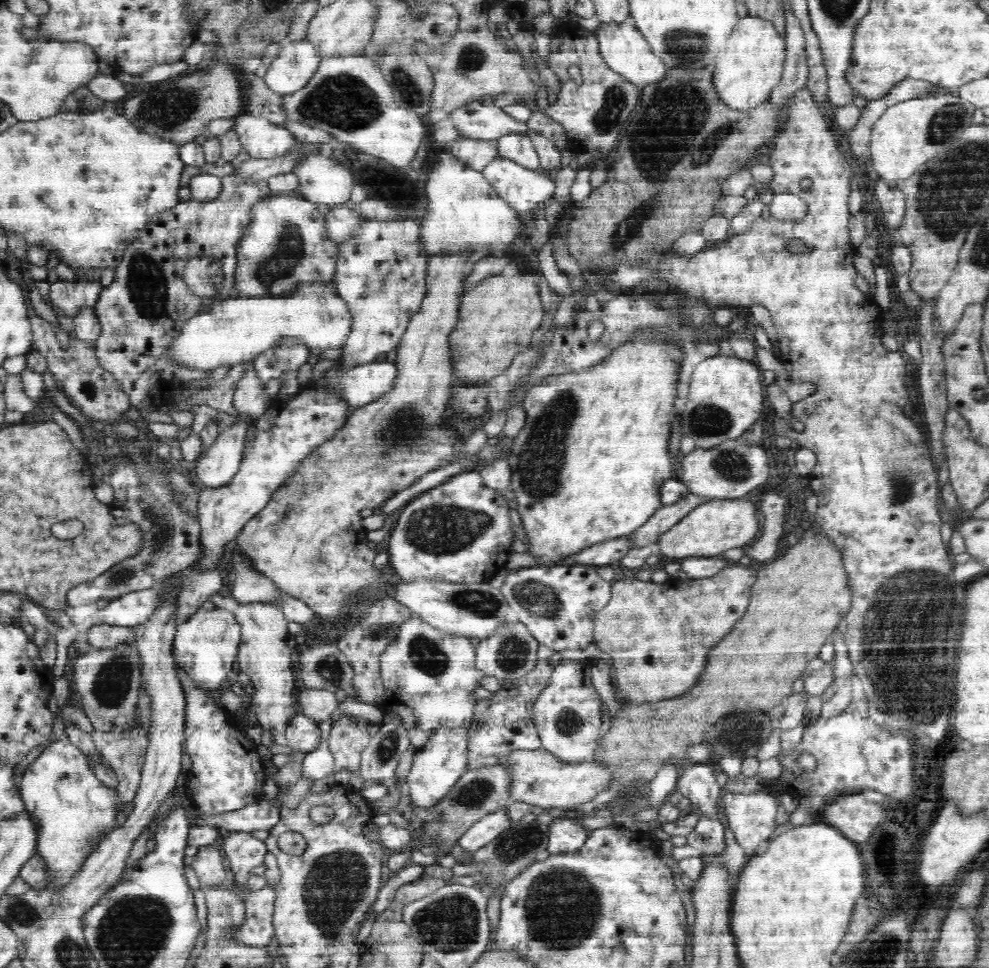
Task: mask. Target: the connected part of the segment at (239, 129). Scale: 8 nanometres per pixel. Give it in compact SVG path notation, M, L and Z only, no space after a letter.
M244 112L238 115L234 132L244 151L251 158L270 158L283 155L295 140L282 125L272 124L260 114Z

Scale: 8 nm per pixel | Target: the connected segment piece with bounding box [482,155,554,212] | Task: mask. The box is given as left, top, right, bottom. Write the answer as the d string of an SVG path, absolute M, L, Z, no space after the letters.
M504 155L493 156L483 168L486 179L518 212L526 212L550 198L554 181Z

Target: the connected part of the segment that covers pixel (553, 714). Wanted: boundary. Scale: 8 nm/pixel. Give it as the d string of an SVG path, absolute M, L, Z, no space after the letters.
M590 658L554 661L548 684L532 706L533 723L538 729L541 747L556 753L564 760L580 760L584 757L590 759L595 756L604 706L600 694L586 676L586 670L593 665L590 664Z

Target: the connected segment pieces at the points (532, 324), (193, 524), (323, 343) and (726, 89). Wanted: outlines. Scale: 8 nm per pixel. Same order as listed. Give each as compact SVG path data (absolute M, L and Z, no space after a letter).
M529 266L512 276L496 273L480 280L478 286L461 297L456 330L450 336L450 349L459 354L454 360L454 375L485 383L505 372L517 355L532 344L545 314L536 276Z
M124 455L111 475L109 485L113 488L113 501L107 504L108 510L112 516L124 517L140 524L146 533L146 546L136 556L122 560L100 576L70 587L65 594L68 609L100 598L111 599L127 592L153 588L164 575L186 570L206 556L206 545L200 537L200 522L177 510L160 477L148 474L146 467L132 467Z
M313 283L302 288L298 294L288 298L254 298L243 296L234 300L216 303L210 312L202 312L187 323L183 334L177 339L173 356L177 356L183 364L193 368L218 367L232 368L242 360L255 360L256 356L268 350L280 336L300 336L314 351L340 348L350 332L350 317L344 300L338 294L332 294L323 288L323 283Z
M750 13L746 16L742 16L742 18L737 20L737 23L732 29L724 60L720 60L720 62L716 64L716 87L718 87L718 91L720 91L720 97L722 97L728 105L736 109L747 109L760 104L762 101L765 101L775 87L780 84L785 60L785 33L780 33L780 31L776 29L776 24L771 20L764 19L764 17L750 15Z

